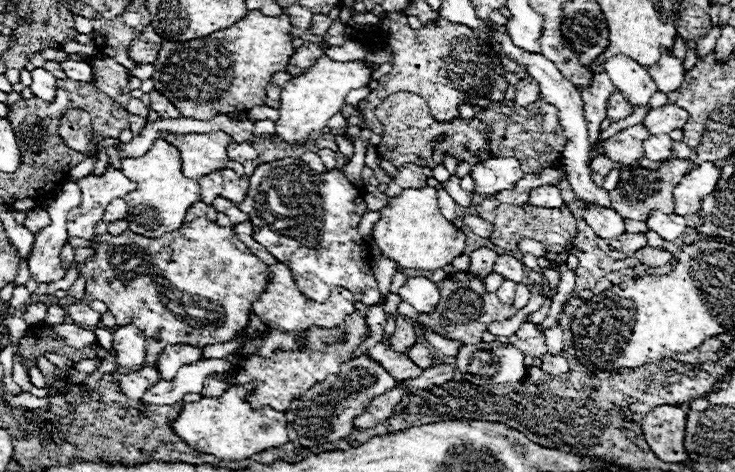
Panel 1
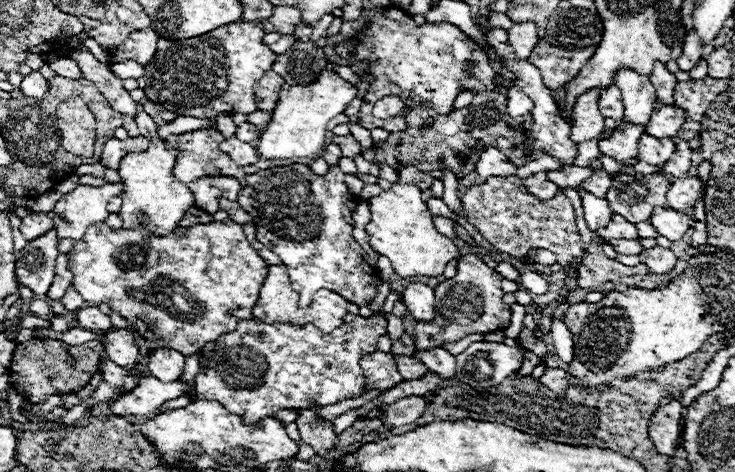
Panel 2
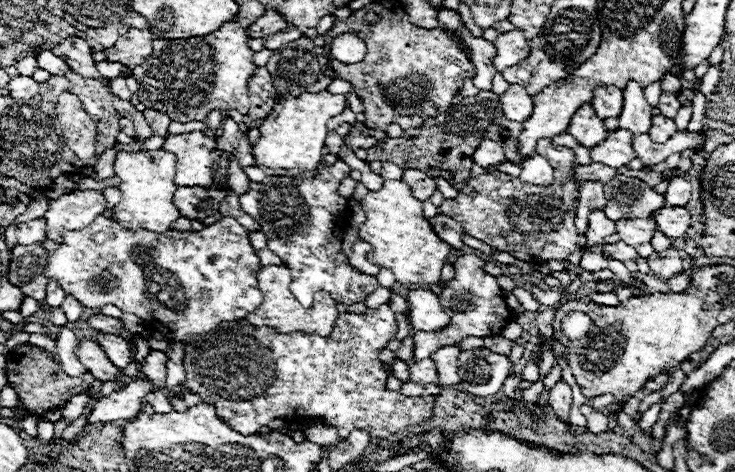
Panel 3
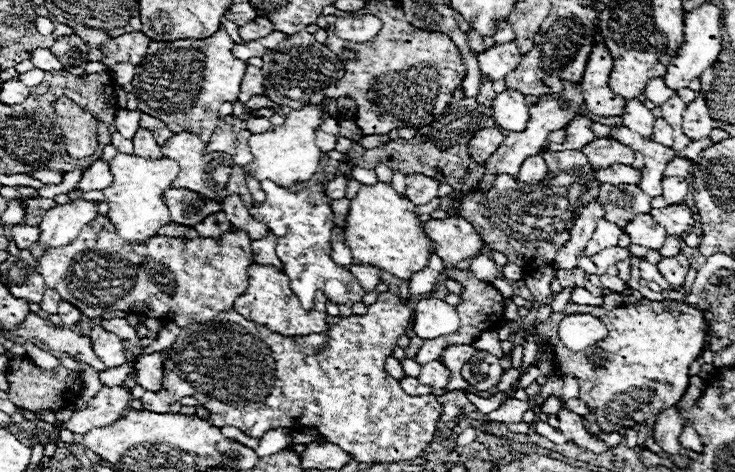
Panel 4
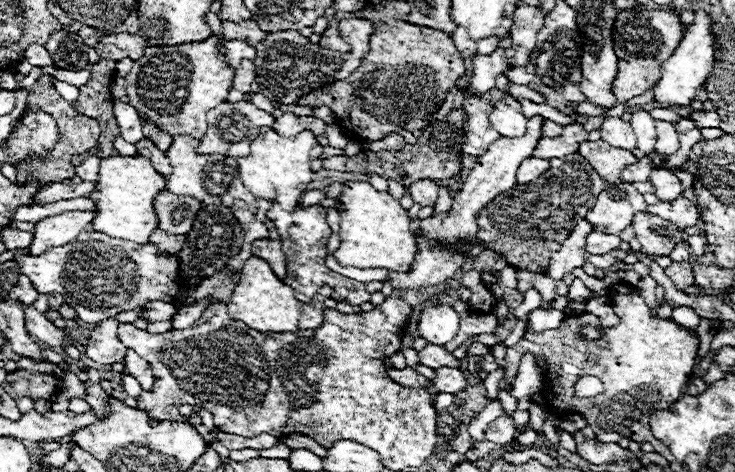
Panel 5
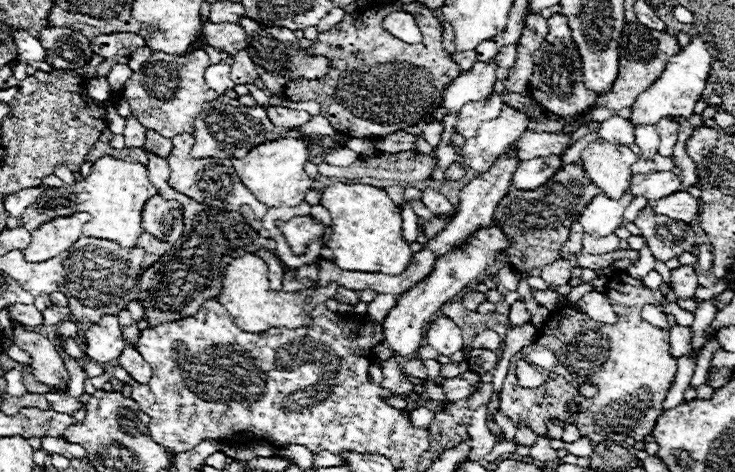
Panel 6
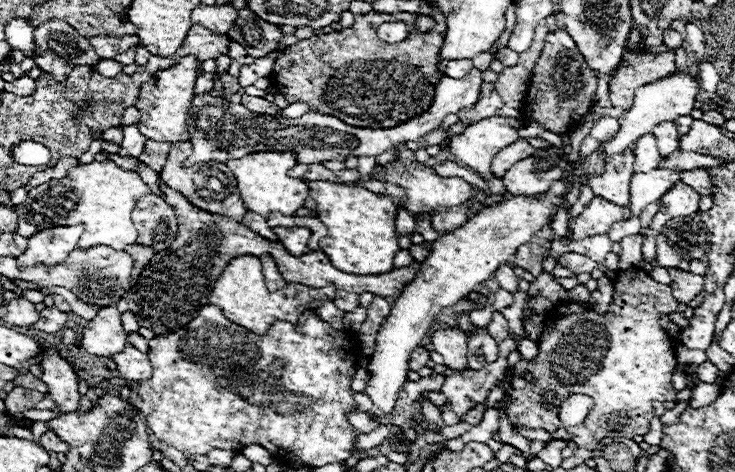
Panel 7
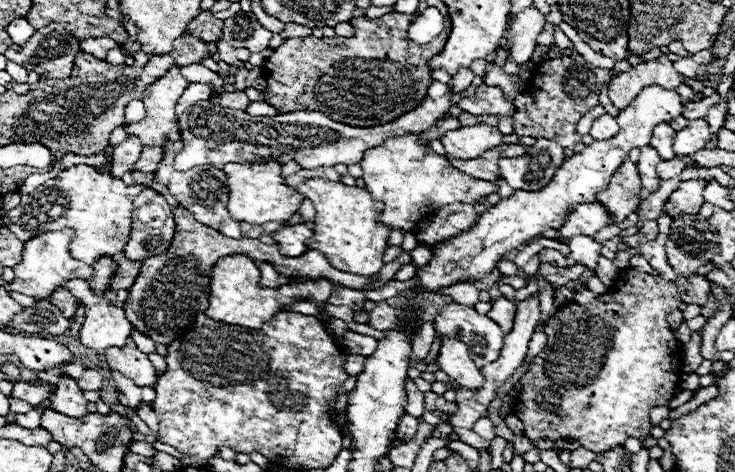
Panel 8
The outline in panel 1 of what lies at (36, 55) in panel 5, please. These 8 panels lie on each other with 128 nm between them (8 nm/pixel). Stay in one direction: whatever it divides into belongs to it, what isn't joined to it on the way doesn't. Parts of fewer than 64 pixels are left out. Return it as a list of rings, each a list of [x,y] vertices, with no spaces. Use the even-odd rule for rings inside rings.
[[[64,60],[60,62],[60,68],[66,72],[70,80],[82,80],[90,82],[92,78],[92,66],[88,62],[76,62],[76,60]]]

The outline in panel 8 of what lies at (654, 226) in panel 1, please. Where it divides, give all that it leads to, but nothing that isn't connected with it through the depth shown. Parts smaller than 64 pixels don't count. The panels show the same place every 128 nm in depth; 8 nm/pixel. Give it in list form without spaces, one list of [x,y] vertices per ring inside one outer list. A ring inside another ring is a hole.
[[[684,180],[680,182],[678,190],[674,190],[664,206],[664,212],[670,212],[674,216],[682,216],[682,214],[698,214],[704,198],[702,192],[706,188],[708,180]]]

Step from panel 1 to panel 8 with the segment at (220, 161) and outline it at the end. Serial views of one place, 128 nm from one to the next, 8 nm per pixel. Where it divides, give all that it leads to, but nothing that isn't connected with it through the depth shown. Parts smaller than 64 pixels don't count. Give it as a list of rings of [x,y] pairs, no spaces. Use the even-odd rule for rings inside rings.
[[[166,142],[164,144],[164,156],[162,162],[158,164],[158,170],[154,172],[156,180],[160,184],[164,184],[170,194],[178,200],[180,206],[184,206],[188,212],[192,212],[192,216],[202,222],[204,226],[210,226],[230,238],[242,238],[240,234],[240,222],[234,222],[226,210],[226,202],[228,202],[228,184],[226,184],[226,176],[222,170],[218,168],[210,168],[210,166],[198,166],[186,172],[176,172],[174,170],[174,156],[182,150],[182,142]]]

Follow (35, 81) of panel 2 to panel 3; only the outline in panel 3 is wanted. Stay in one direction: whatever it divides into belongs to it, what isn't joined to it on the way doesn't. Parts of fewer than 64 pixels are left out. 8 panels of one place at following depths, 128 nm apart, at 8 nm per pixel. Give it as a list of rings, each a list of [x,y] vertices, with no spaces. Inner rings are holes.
[[[16,76],[8,82],[10,96],[16,100],[28,100],[38,94],[38,82],[34,82],[30,76]]]

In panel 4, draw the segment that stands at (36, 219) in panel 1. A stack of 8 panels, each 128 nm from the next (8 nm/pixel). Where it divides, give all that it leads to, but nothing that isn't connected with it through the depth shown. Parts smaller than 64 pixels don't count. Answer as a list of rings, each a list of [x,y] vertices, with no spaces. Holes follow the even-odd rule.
[[[22,224],[22,226],[14,226],[14,228],[12,228],[14,244],[16,244],[16,248],[20,248],[20,250],[26,250],[30,244],[38,242],[38,236],[40,236],[38,226],[26,226],[26,224]]]

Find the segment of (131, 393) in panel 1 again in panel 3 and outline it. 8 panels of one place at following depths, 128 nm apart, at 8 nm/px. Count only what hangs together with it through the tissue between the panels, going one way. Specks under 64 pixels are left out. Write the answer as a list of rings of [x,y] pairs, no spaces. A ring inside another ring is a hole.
[[[86,338],[78,340],[76,356],[80,358],[80,362],[84,364],[84,368],[86,368],[94,378],[104,380],[104,382],[114,380],[118,368],[116,368],[116,366],[106,358],[104,350],[102,350],[96,342],[86,340]]]

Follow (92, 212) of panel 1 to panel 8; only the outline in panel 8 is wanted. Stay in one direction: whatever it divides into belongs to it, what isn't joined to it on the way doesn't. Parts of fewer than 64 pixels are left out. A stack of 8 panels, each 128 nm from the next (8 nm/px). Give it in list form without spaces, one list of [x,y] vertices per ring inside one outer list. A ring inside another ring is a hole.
[[[58,230],[58,232],[40,234],[38,238],[32,238],[30,242],[26,242],[24,250],[22,250],[22,260],[14,268],[16,276],[10,282],[10,288],[16,290],[16,292],[22,292],[22,294],[26,294],[26,296],[30,296],[34,300],[44,300],[52,292],[56,292],[56,288],[60,284],[64,284],[66,280],[72,280],[72,278],[90,280],[94,276],[94,268],[86,266],[84,262],[74,260],[68,254],[70,238],[72,238],[72,230]]]

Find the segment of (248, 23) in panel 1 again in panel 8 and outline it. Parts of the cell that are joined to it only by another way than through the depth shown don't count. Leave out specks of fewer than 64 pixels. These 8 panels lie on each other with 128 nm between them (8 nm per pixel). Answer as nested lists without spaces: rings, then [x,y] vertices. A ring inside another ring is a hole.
[[[170,68],[166,76],[158,78],[154,84],[150,84],[144,92],[144,106],[146,106],[146,118],[134,124],[126,126],[126,134],[128,136],[138,136],[142,146],[164,146],[168,140],[180,140],[180,130],[178,130],[178,122],[174,120],[174,106],[178,102],[178,98],[182,96],[182,92],[188,88],[188,82],[182,78],[180,68]]]

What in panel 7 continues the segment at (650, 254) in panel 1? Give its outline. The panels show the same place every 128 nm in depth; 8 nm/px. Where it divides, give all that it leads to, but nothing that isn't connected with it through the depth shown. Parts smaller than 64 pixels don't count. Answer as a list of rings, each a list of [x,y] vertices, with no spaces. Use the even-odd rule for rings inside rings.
[[[668,270],[670,272],[670,286],[674,290],[674,298],[682,304],[688,304],[690,300],[694,300],[700,292],[704,292],[704,278],[692,272],[684,272],[684,270]]]

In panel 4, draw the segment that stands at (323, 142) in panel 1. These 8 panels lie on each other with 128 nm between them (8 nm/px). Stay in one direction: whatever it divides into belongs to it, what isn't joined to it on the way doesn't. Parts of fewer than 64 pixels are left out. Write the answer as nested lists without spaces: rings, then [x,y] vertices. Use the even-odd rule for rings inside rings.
[[[384,134],[384,136],[362,136],[362,138],[358,140],[358,144],[360,144],[362,148],[366,148],[366,150],[378,148],[378,146],[382,146],[382,144],[388,144],[388,142],[390,142],[390,136],[388,136],[388,134]]]

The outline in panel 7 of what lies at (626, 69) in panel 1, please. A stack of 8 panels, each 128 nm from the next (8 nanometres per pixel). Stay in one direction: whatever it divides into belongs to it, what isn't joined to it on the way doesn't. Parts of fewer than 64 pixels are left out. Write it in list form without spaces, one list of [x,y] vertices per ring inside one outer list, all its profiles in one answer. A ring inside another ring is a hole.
[[[646,134],[646,138],[638,138],[634,154],[636,154],[634,172],[648,172],[660,164],[658,146],[656,146],[652,134]]]

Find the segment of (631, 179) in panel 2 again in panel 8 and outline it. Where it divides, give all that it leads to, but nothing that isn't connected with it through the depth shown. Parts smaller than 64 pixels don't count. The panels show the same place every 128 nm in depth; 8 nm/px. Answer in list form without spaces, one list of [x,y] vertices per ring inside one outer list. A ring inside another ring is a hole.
[[[598,202],[590,206],[578,206],[574,214],[570,214],[570,222],[558,230],[560,240],[570,240],[574,236],[594,236],[598,230],[608,226],[608,214],[598,206]]]

